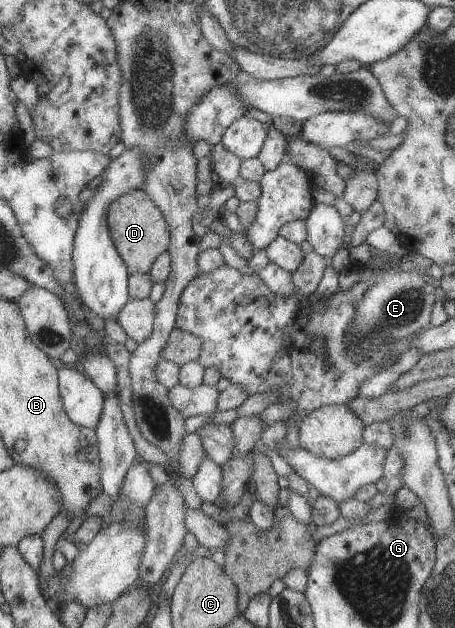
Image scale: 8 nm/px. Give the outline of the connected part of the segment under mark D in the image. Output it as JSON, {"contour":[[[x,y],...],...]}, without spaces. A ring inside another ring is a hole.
{"contour":[[[132,190],[113,199],[107,209],[107,226],[129,274],[146,274],[158,255],[167,251],[168,224],[143,190]]]}

